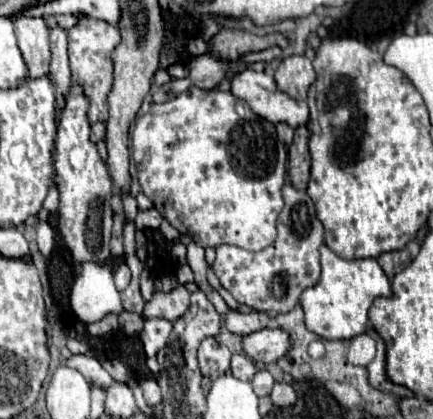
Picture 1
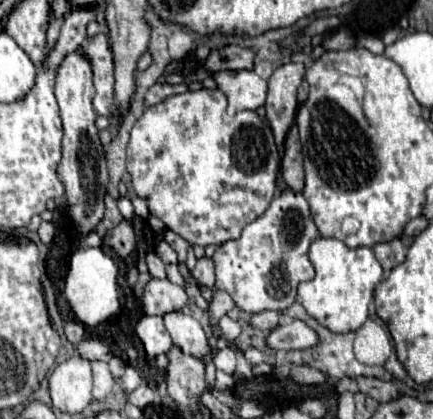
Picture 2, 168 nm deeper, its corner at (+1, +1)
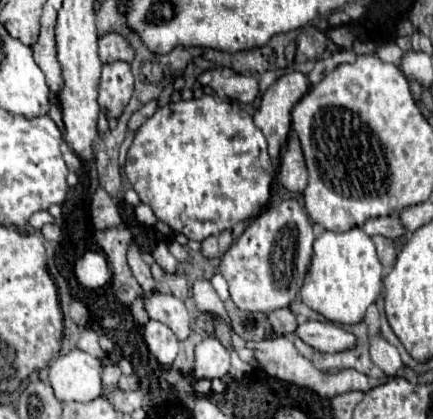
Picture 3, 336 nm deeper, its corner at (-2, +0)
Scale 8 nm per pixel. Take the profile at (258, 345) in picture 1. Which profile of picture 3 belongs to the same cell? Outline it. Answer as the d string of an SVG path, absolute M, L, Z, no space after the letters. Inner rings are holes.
M306 321L296 327L296 337L322 353L336 353L354 347L356 337L330 321Z

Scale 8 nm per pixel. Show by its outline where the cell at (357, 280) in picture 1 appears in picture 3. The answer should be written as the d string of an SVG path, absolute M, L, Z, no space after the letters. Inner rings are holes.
M362 229L346 233L324 231L314 241L314 259L300 289L300 299L328 321L340 325L354 325L364 319L366 309L382 293L382 263L378 261L372 239Z

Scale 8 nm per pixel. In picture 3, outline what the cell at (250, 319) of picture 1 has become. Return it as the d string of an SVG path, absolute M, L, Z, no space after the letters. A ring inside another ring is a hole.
M288 307L268 313L268 321L270 321L276 335L290 335L290 333L294 333L294 329L298 325L294 313Z

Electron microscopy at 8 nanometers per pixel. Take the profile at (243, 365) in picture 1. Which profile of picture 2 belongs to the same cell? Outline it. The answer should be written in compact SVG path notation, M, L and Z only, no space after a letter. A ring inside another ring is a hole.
M221 348L215 352L213 356L213 364L217 366L217 370L225 372L225 374L233 374L235 372L235 364L237 364L237 358L235 358L235 352L231 348Z

